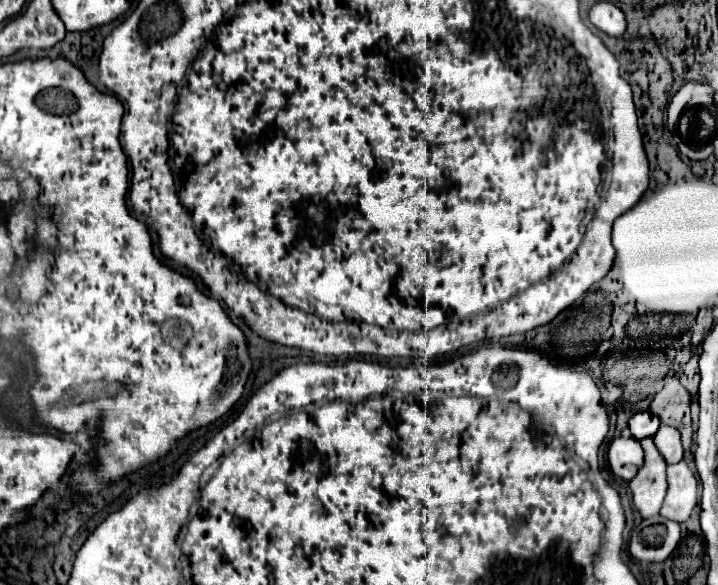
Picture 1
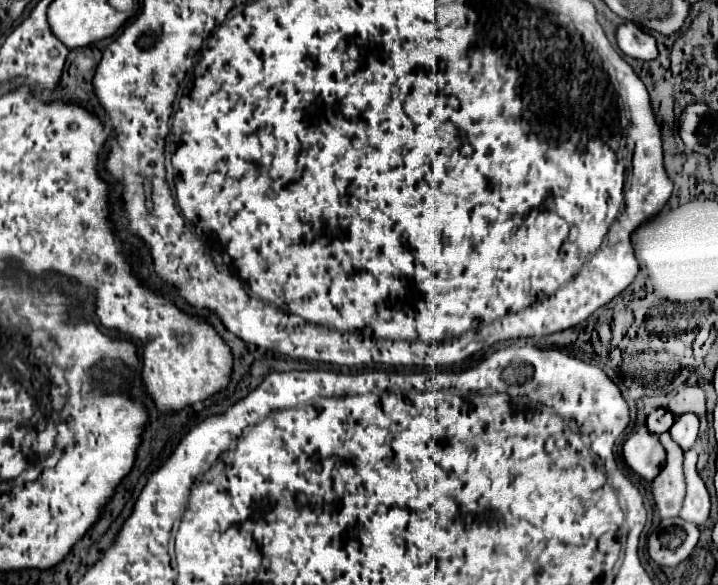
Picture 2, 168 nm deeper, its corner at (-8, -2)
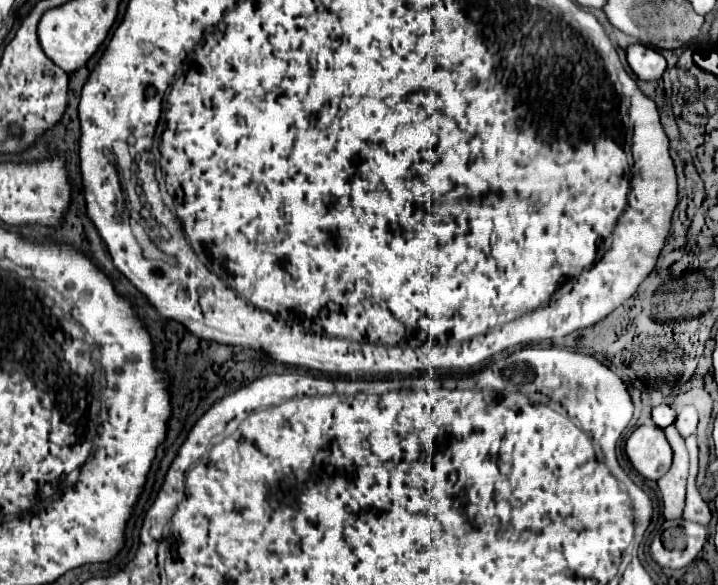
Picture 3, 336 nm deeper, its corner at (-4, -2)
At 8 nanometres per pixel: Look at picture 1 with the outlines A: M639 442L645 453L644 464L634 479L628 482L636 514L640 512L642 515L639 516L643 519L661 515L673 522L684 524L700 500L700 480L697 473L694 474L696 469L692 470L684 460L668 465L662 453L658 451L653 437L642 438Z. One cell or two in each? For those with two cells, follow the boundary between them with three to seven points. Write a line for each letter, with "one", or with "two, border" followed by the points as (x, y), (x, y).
A: two, border (669, 465), (666, 468), (666, 492), (658, 512), (659, 514)

